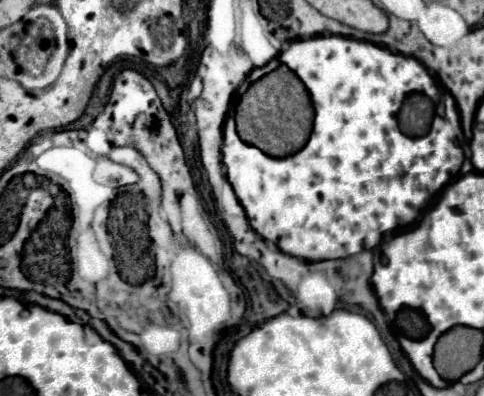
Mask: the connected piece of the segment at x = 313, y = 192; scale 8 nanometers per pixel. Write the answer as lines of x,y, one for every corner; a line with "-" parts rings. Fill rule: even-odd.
320,35
292,41
278,57
262,69
252,71
248,81
256,81
282,64
288,65
306,85
316,111
308,143
290,159
272,159
260,149
240,141
234,129
234,117
230,115
224,123
224,145
221,149
228,181
248,215
252,229
266,241
274,243
280,251
306,261
324,261
350,257
362,249
374,249
386,235
408,229
440,195
440,191
456,179
464,161
465,144
456,103
414,57
392,53
390,49
368,41
-
414,91
424,93
434,101
444,95
445,108
442,117
434,118
430,133
416,139
400,133
396,123
396,113
400,109
400,101
404,101
404,93

